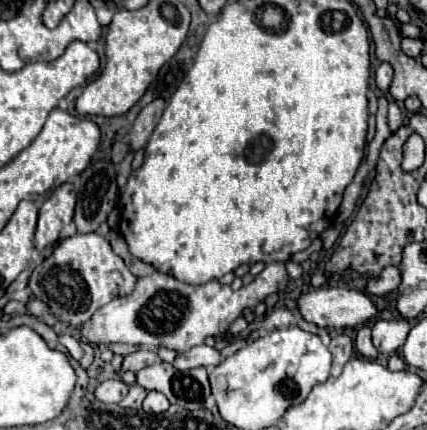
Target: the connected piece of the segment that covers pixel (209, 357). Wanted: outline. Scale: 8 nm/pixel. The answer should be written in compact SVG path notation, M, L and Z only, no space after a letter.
M208 344L194 346L192 350L180 354L174 360L174 366L178 370L190 370L190 368L200 368L200 366L218 366L218 364L220 364L220 352Z

